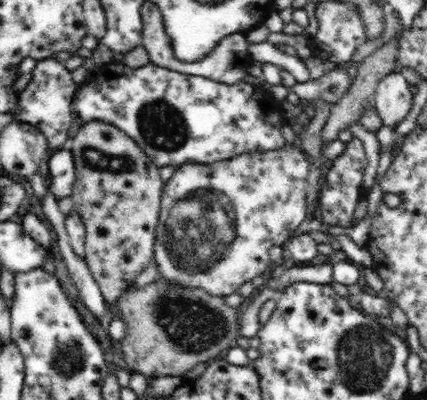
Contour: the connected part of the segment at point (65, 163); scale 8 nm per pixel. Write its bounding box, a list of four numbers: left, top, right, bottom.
[44,149,76,200]

